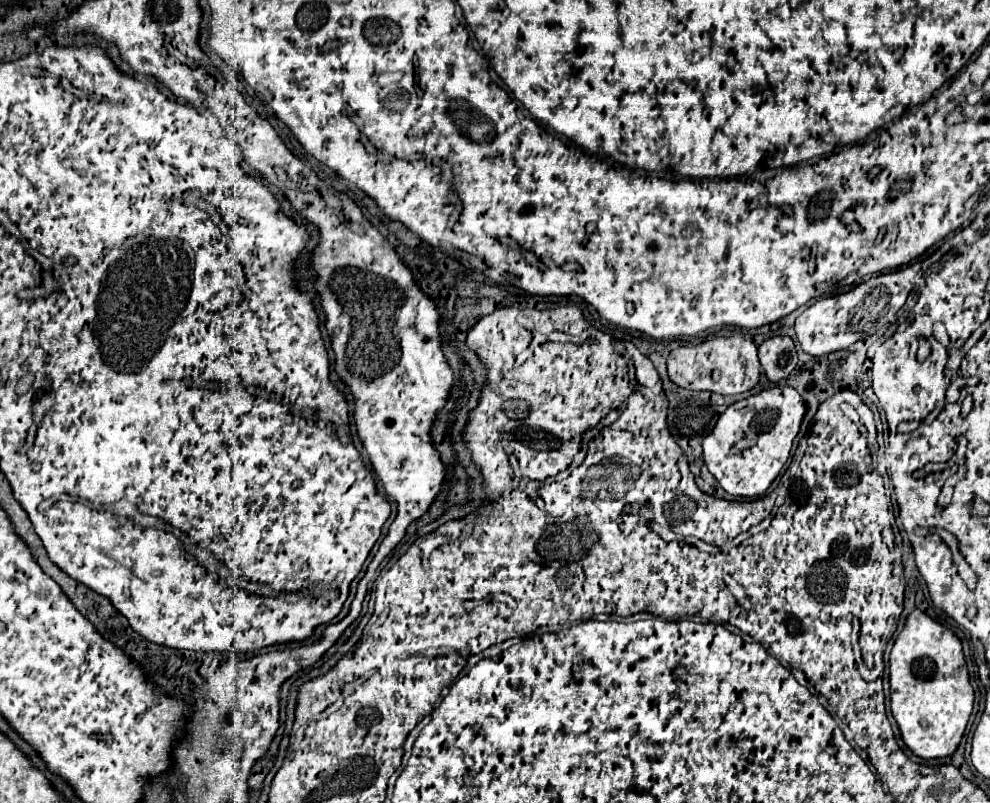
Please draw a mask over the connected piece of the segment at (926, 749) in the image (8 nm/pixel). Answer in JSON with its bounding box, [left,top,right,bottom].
[890,610,974,758]

